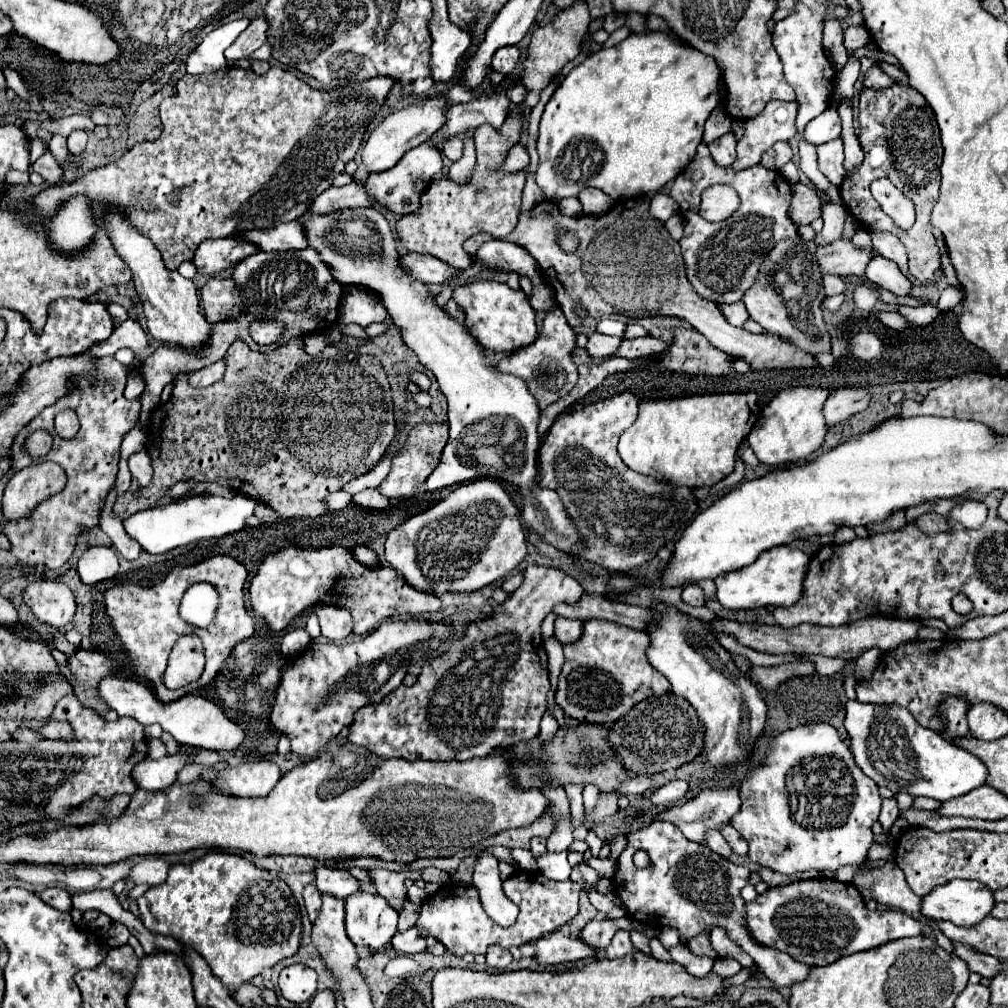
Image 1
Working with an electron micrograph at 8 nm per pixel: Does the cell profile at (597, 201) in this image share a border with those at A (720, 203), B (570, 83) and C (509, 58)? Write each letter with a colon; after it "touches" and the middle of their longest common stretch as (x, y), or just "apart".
A: apart
B: touches (596, 188)
C: apart

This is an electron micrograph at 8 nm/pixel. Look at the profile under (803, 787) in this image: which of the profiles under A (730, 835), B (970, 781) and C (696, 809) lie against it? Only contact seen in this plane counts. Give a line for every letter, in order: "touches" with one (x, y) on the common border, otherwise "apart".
A: touches (742, 837)
B: touches (860, 768)
C: touches (740, 803)

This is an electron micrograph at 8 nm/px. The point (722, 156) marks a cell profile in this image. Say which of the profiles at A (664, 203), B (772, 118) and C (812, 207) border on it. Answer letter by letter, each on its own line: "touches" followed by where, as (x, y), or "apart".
A: apart
B: touches (735, 152)
C: apart

